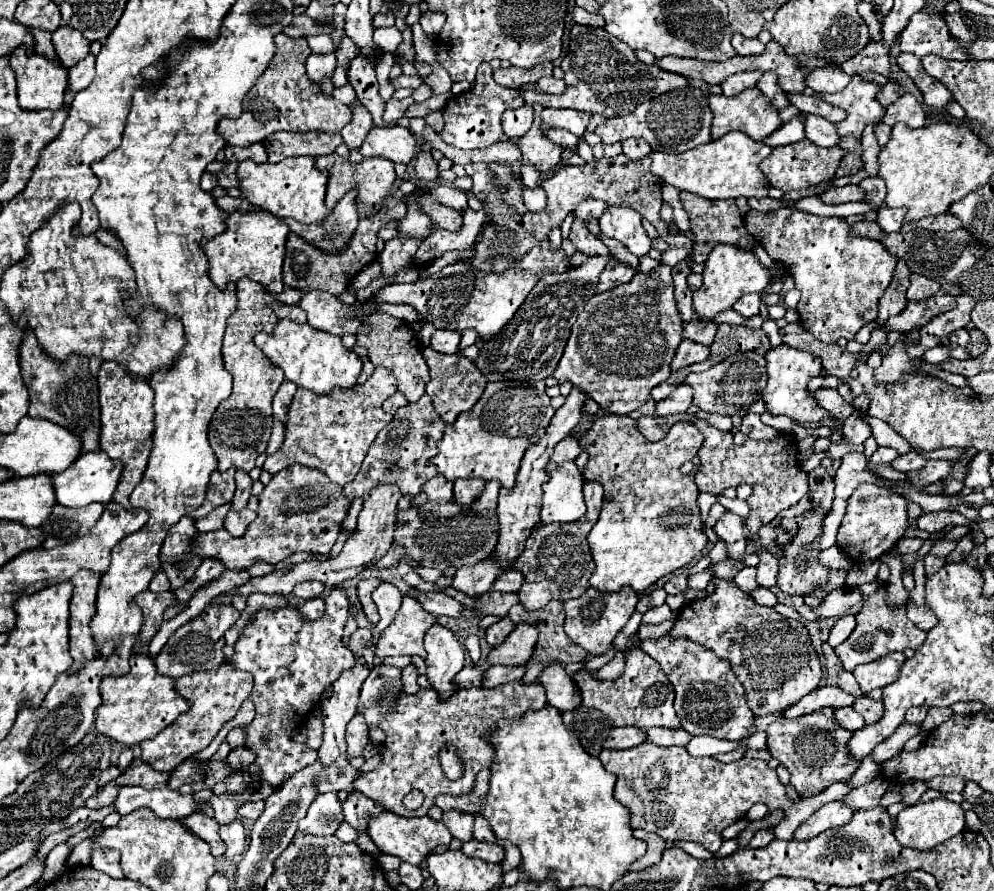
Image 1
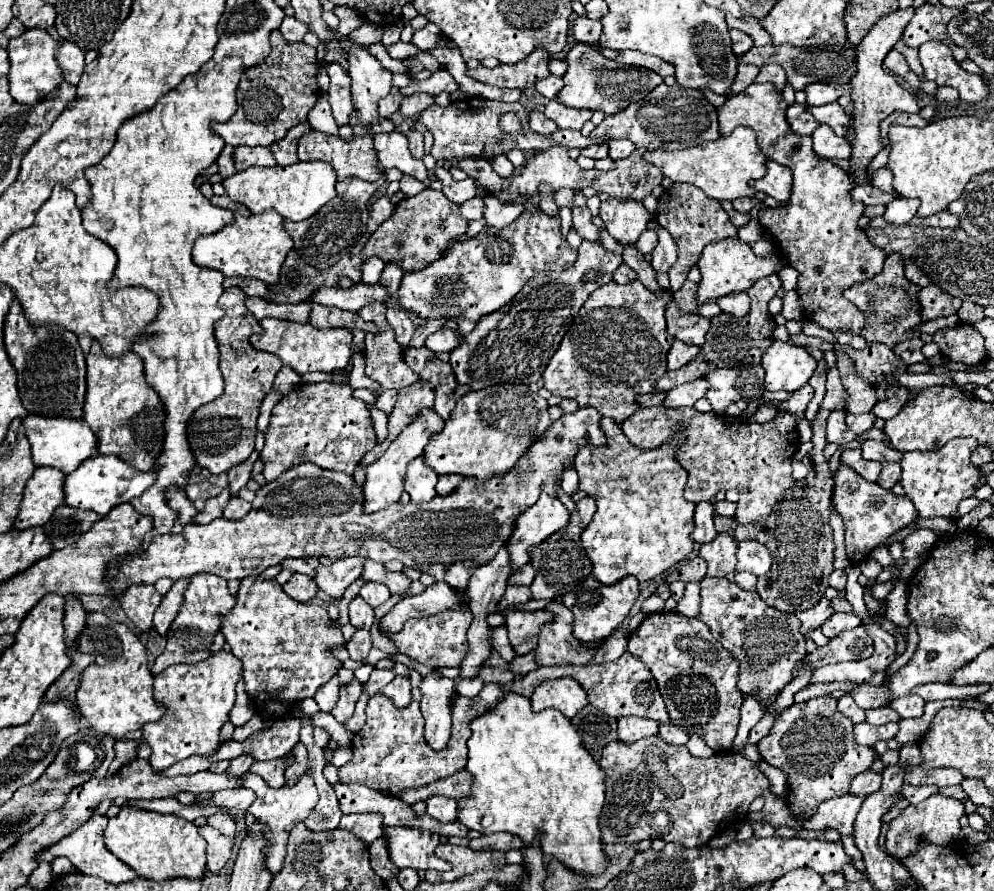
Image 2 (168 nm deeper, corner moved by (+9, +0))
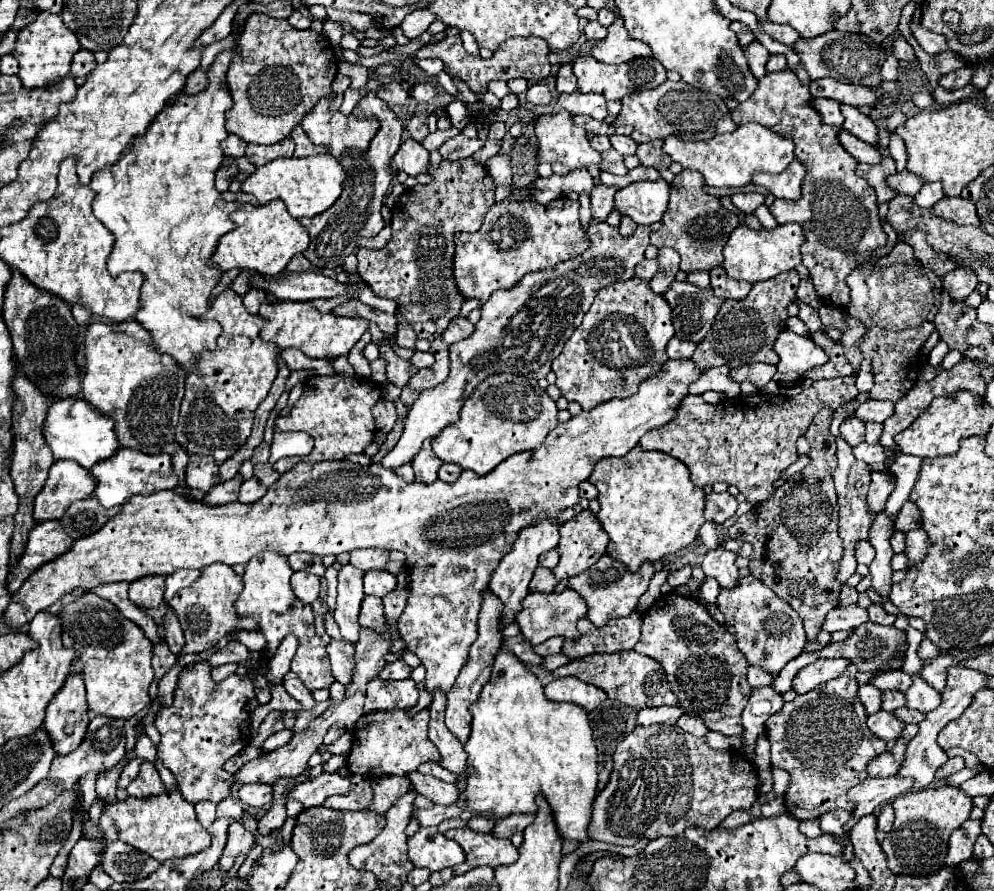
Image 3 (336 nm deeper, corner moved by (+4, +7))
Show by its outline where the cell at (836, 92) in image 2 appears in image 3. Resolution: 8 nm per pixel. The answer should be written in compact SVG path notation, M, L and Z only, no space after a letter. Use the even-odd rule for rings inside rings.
M815 79L811 81L809 91L813 97L827 97L827 99L835 99L839 103L847 103L853 107L875 103L875 93L869 87L841 83L835 79Z

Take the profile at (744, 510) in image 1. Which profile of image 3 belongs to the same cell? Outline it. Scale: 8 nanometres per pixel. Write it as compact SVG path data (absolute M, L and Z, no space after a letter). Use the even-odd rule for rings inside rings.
M727 491L709 493L705 505L705 519L707 521L727 521L738 507L737 499Z

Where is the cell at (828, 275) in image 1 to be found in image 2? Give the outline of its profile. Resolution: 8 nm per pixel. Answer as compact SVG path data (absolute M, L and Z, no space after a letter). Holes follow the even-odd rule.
M752 84L746 92L732 96L718 110L720 136L728 136L736 126L748 126L756 132L764 154L794 172L788 204L762 208L758 216L760 224L772 236L780 254L788 260L788 266L800 272L796 292L804 304L806 320L812 320L830 332L848 328L860 334L864 314L842 296L842 290L882 272L886 254L876 248L858 226L866 206L850 198L850 190L854 188L850 176L832 160L820 158L812 150L810 136L792 132L786 120L786 108L788 104L782 100L782 92L772 84Z

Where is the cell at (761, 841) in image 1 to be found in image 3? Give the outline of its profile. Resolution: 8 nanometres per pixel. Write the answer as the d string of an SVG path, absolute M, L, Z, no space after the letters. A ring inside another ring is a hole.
M775 797L773 801L765 803L765 805L761 807L761 811L763 811L763 817L775 817L775 815L785 813L787 809L785 809L785 805L783 805L783 797Z

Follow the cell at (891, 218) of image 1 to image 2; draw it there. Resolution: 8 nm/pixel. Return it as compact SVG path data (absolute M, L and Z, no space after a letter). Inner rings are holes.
M896 198L894 202L890 202L890 206L886 206L884 218L886 222L892 224L908 224L916 216L918 208L920 208L918 198Z

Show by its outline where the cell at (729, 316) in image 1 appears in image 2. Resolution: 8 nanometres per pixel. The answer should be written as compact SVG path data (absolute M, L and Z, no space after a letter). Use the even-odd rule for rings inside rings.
M638 280L622 286L616 282L610 282L602 288L598 288L582 306L578 316L574 318L574 324L562 338L560 348L552 356L552 360L546 366L544 372L544 386L560 398L572 398L578 402L580 408L596 408L602 416L612 418L614 422L622 424L628 416L632 416L638 410L638 404L634 398L638 394L646 394L646 390L654 388L654 382L666 372L666 354L670 350L670 344L674 338L666 332L666 302L672 300L672 294L664 290L662 294L650 294L646 286L642 286Z

